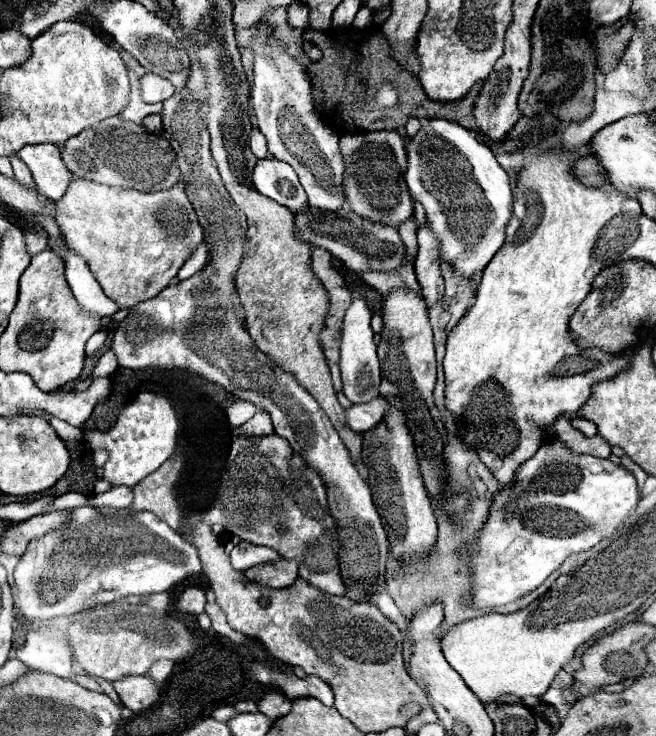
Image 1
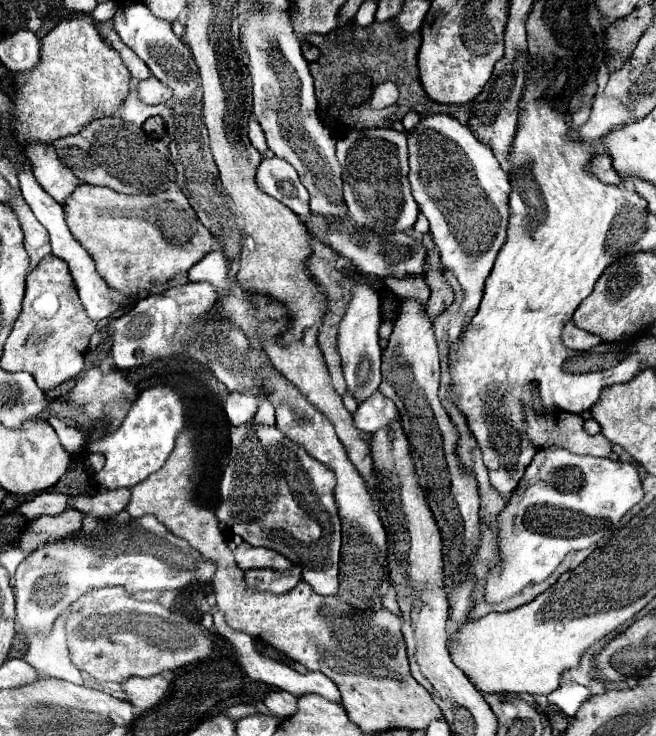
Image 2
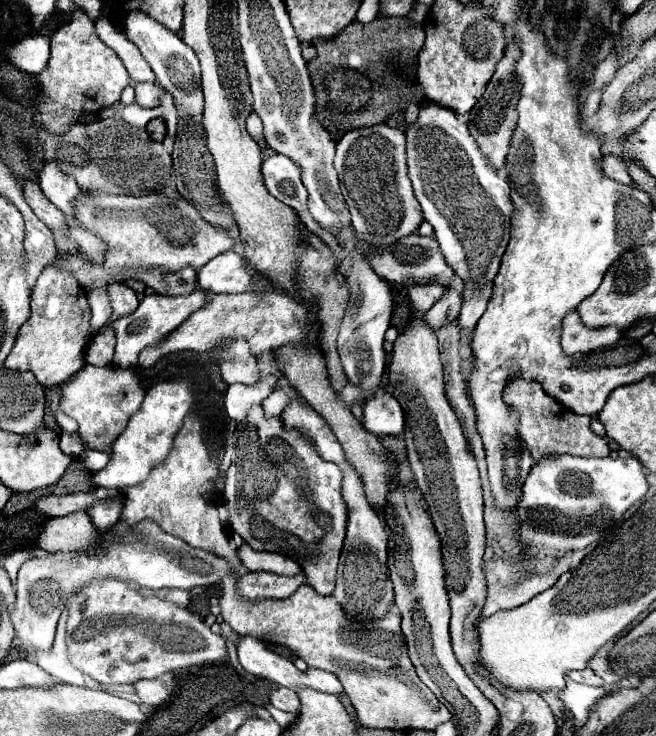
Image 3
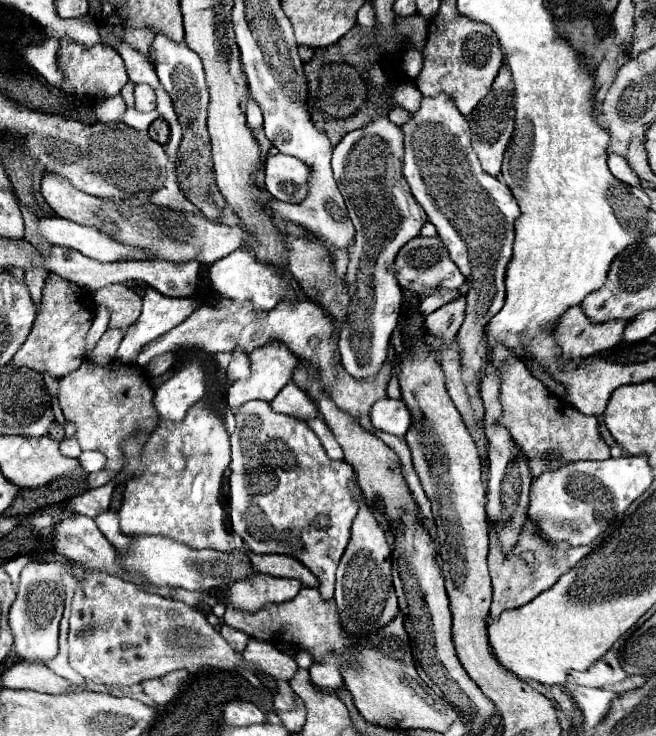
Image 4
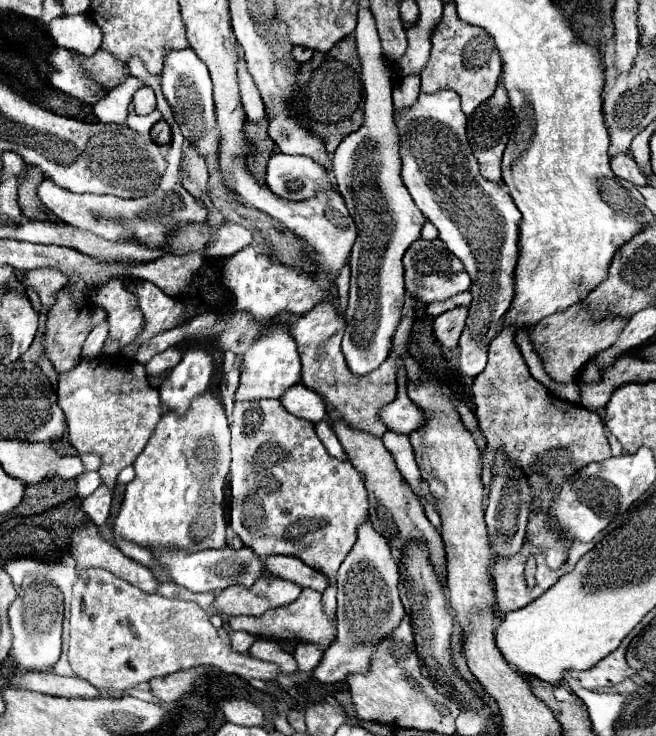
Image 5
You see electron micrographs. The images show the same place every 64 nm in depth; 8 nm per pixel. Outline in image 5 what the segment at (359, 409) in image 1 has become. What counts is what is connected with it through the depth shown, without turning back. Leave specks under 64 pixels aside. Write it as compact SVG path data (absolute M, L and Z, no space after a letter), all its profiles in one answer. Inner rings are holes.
M400 366L396 370L397 375L397 394L396 400L388 404L386 408L380 410L380 418L388 426L388 430L398 432L398 434L410 434L416 428L420 428L428 416L426 412L416 406L407 394L407 374L406 369Z

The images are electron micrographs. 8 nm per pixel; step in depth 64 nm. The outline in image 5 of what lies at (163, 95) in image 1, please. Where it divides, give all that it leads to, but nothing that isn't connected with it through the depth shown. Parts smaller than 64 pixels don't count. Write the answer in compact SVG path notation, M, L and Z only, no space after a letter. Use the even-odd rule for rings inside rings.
M144 86L140 88L136 94L134 94L134 110L136 114L150 114L156 110L156 98L154 98L154 92L150 86Z

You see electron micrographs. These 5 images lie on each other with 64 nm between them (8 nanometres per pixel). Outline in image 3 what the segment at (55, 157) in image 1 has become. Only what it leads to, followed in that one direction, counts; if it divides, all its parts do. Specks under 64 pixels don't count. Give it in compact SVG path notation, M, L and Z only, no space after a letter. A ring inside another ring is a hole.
M46 162L40 170L40 188L66 218L74 218L74 200L82 194L82 190L72 176L60 172L56 164Z

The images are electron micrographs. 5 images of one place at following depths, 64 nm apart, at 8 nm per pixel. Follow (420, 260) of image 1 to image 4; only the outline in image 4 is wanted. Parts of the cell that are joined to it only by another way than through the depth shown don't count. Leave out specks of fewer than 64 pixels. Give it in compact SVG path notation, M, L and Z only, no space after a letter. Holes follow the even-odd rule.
M458 298L454 302L442 306L440 310L428 314L426 316L426 330L446 344L454 342L454 338L460 330L460 324L464 322L464 308L466 308L466 300Z

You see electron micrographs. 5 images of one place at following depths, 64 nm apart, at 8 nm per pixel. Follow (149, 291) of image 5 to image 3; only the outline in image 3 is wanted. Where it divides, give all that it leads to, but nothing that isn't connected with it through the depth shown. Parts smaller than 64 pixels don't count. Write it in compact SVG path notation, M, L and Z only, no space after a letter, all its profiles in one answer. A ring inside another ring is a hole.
M194 290L188 296L162 296L162 294L148 294L142 298L138 310L122 320L116 320L112 326L116 330L116 352L114 364L122 368L138 366L138 354L146 346L160 344L176 326L180 326L192 312L200 310L208 302L204 290Z

